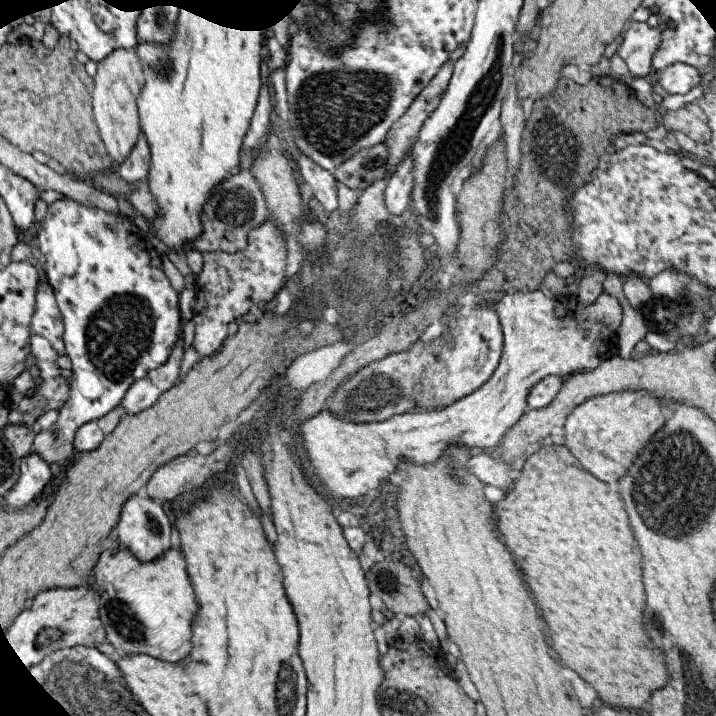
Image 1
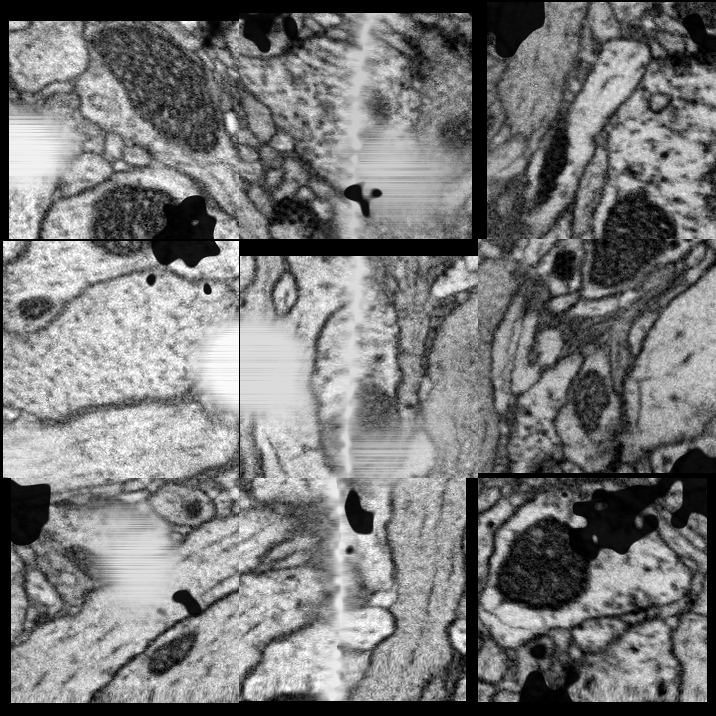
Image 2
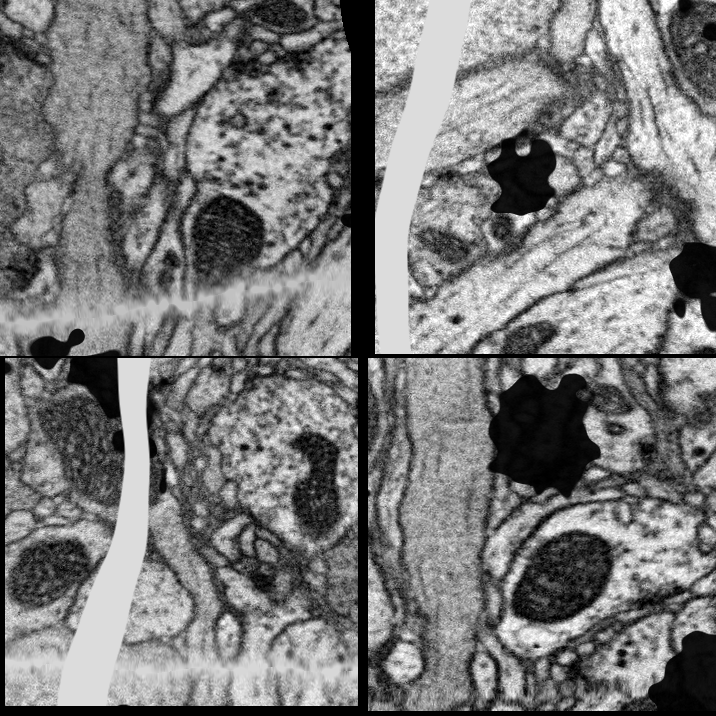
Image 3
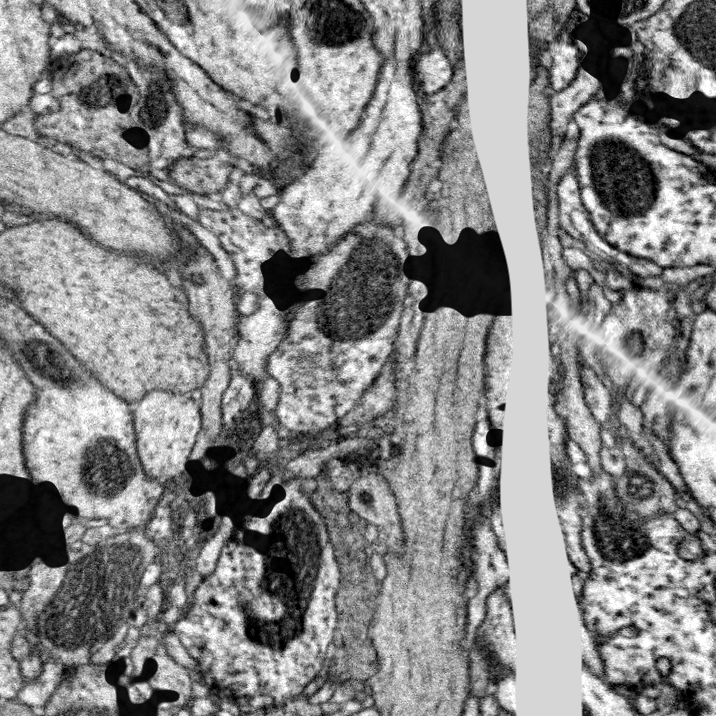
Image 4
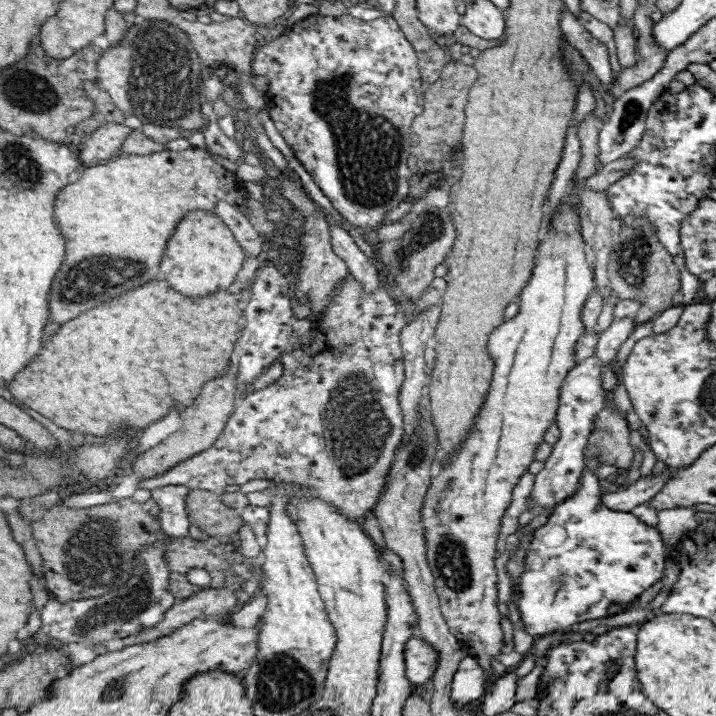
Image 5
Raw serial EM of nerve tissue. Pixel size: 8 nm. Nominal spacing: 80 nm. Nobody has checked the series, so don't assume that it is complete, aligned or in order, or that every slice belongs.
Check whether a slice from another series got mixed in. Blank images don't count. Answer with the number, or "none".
none

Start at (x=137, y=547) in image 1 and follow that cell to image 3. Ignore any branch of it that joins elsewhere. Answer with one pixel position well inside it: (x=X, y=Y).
(x=403, y=665)

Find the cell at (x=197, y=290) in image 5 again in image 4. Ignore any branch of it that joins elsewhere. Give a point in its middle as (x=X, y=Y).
(x=169, y=428)

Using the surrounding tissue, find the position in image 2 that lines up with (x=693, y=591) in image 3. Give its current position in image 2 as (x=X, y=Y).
(x=679, y=603)

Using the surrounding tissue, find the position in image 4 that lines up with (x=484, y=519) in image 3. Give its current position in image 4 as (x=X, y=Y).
(x=545, y=216)

